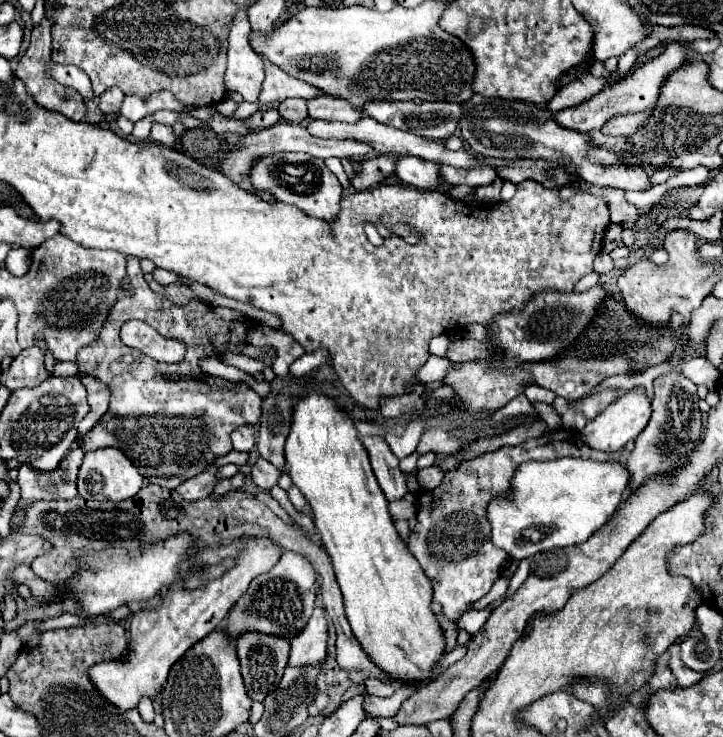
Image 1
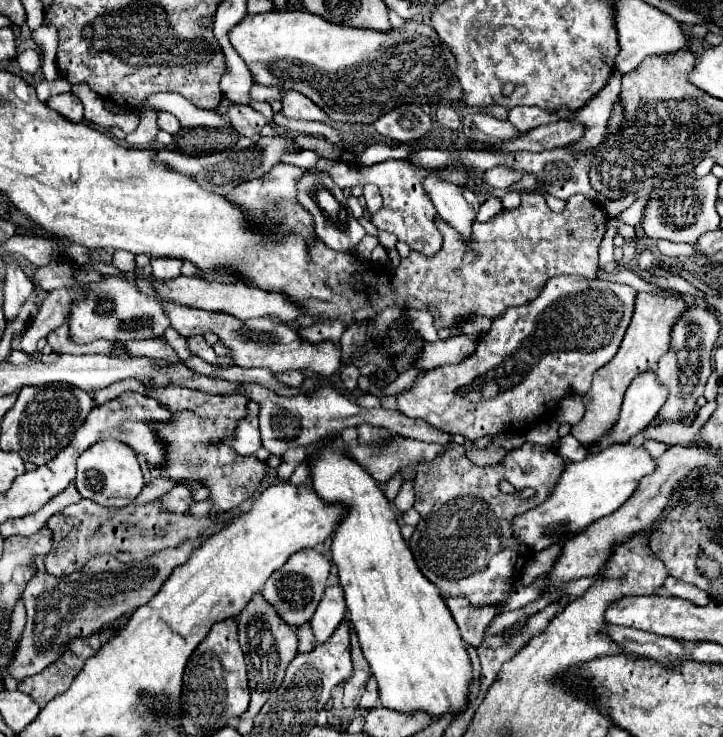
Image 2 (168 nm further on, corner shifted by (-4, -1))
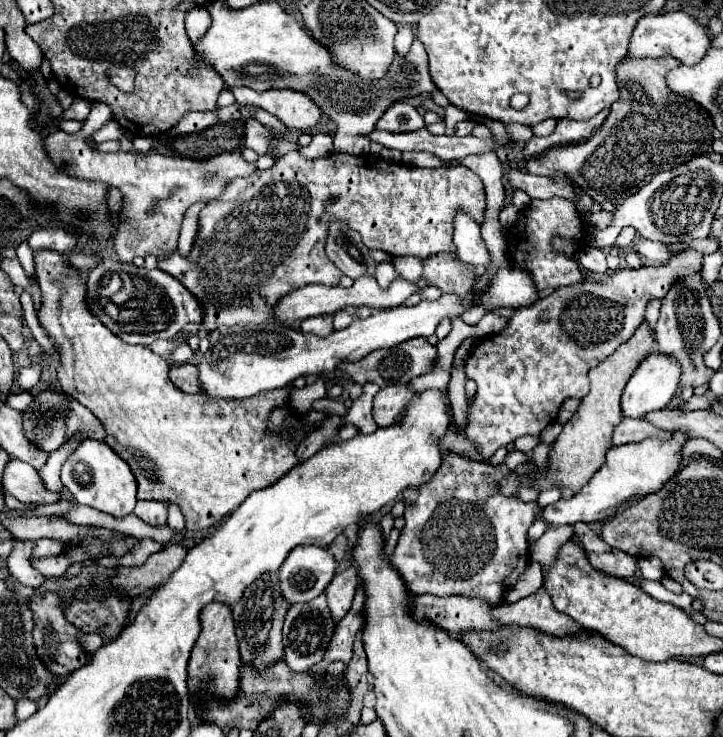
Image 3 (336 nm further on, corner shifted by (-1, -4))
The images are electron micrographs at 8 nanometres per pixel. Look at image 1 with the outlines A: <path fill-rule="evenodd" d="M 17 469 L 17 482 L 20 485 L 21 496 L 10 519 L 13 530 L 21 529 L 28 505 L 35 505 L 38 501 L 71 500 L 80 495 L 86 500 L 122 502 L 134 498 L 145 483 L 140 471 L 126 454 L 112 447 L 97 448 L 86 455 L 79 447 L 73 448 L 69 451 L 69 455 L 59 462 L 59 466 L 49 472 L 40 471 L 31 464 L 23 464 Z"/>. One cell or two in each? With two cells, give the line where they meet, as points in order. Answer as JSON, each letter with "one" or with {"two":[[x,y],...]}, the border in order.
{"A":{"two":[[84,454],[76,476],[76,489],[79,494]]}}

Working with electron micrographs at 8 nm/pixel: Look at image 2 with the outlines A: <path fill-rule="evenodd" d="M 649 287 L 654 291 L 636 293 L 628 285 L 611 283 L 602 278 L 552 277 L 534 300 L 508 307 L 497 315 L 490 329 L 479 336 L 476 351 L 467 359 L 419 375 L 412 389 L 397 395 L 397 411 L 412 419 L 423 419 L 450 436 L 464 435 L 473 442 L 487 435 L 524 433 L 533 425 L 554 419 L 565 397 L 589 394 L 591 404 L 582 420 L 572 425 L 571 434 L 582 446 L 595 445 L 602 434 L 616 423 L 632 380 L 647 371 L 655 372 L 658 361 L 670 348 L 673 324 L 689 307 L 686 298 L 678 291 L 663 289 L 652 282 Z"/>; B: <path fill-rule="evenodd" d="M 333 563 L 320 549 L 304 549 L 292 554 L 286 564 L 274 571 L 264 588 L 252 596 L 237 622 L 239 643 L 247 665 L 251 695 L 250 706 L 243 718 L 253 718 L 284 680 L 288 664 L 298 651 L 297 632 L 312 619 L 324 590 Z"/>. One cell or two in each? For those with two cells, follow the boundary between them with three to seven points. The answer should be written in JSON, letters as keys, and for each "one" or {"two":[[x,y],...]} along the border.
{"A":{"two":[[636,293],[630,321],[619,347],[608,362],[593,375],[589,393]]},"B":{"two":[[260,592],[261,596],[273,607],[275,612],[297,631]]}}

